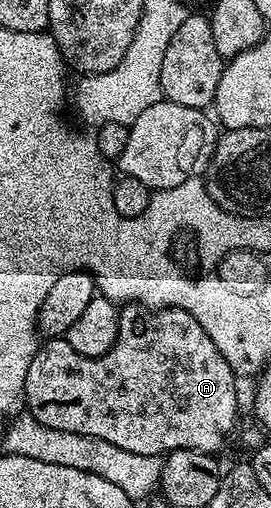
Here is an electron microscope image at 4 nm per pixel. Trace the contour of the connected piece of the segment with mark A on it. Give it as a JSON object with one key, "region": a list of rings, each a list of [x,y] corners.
{"region":[[[127,304],[119,312],[117,340],[113,344],[113,348],[101,355],[100,358],[86,358],[81,356],[81,352],[73,352],[66,337],[47,338],[33,356],[33,364],[29,364],[29,372],[25,372],[23,400],[26,413],[40,427],[60,430],[61,432],[73,432],[90,438],[103,438],[107,442],[117,444],[117,448],[125,448],[127,452],[163,456],[173,450],[200,450],[206,454],[218,455],[219,449],[223,446],[223,433],[234,424],[235,417],[239,414],[239,398],[235,395],[235,381],[237,381],[235,371],[221,356],[221,352],[217,352],[217,348],[211,337],[208,336],[205,327],[189,311],[178,308],[152,308],[138,304]]]}

